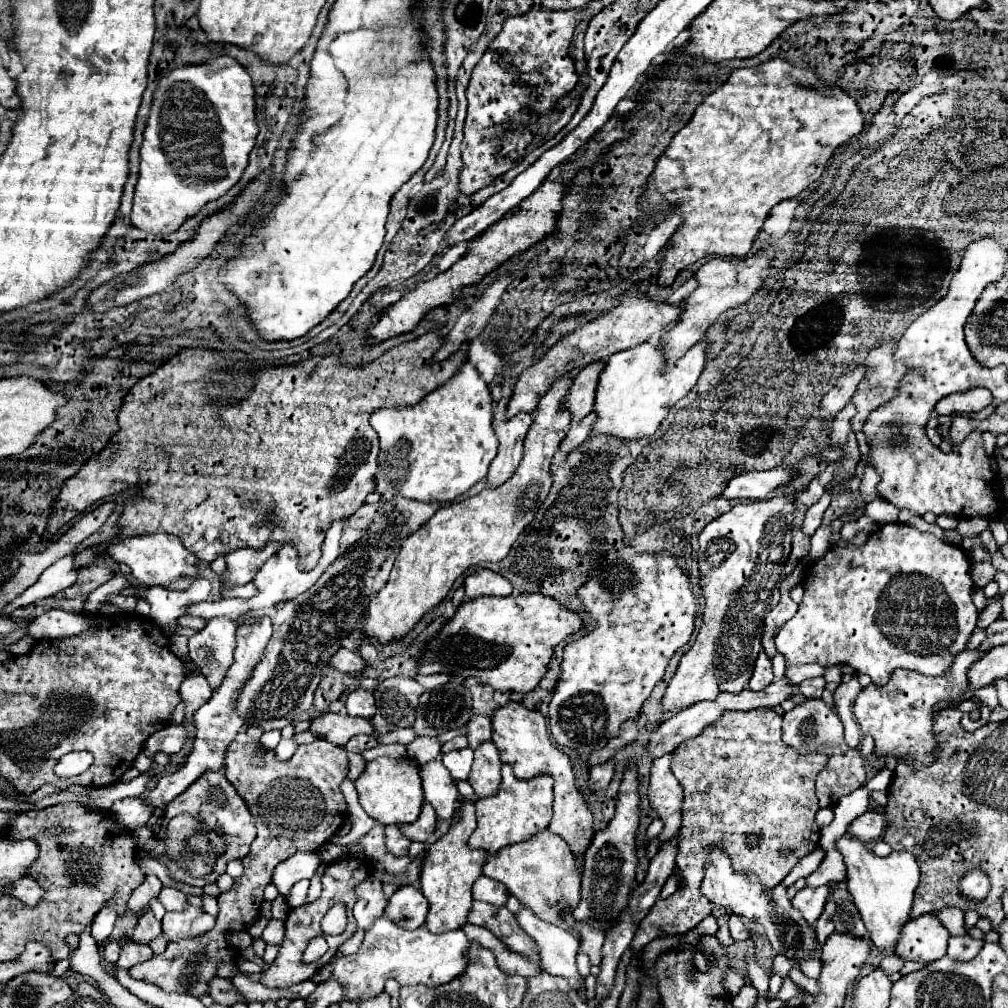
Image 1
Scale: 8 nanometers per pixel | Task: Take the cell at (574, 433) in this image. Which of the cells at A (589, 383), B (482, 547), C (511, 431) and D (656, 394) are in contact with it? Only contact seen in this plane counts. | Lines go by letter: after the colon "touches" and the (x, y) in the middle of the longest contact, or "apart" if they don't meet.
A: touches (583, 418)
B: touches (564, 435)
C: apart
D: touches (592, 423)

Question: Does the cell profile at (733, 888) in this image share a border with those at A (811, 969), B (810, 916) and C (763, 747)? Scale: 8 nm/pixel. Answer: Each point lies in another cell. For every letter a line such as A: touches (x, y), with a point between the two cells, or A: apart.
A: touches (808, 955)
B: touches (800, 914)
C: touches (734, 868)

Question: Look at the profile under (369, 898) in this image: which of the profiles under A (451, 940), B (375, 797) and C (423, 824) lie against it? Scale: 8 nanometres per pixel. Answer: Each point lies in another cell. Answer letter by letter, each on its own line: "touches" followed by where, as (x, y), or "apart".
A: touches (373, 923)
B: apart
C: apart

